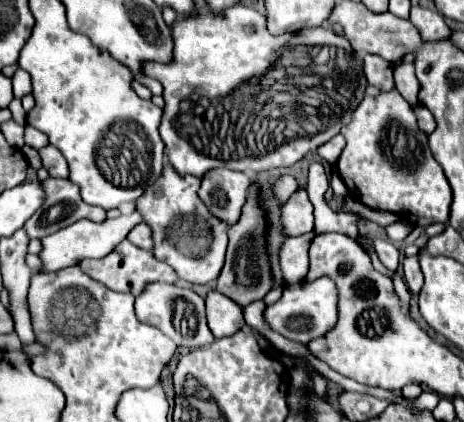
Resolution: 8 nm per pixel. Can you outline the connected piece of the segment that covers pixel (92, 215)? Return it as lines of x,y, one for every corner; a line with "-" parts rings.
46,178
42,188
46,188
46,200
42,202
42,208
38,208
38,212
34,212
34,216
24,224
28,238
40,240
84,218
94,222
106,220
106,210
82,202
80,188
68,178

